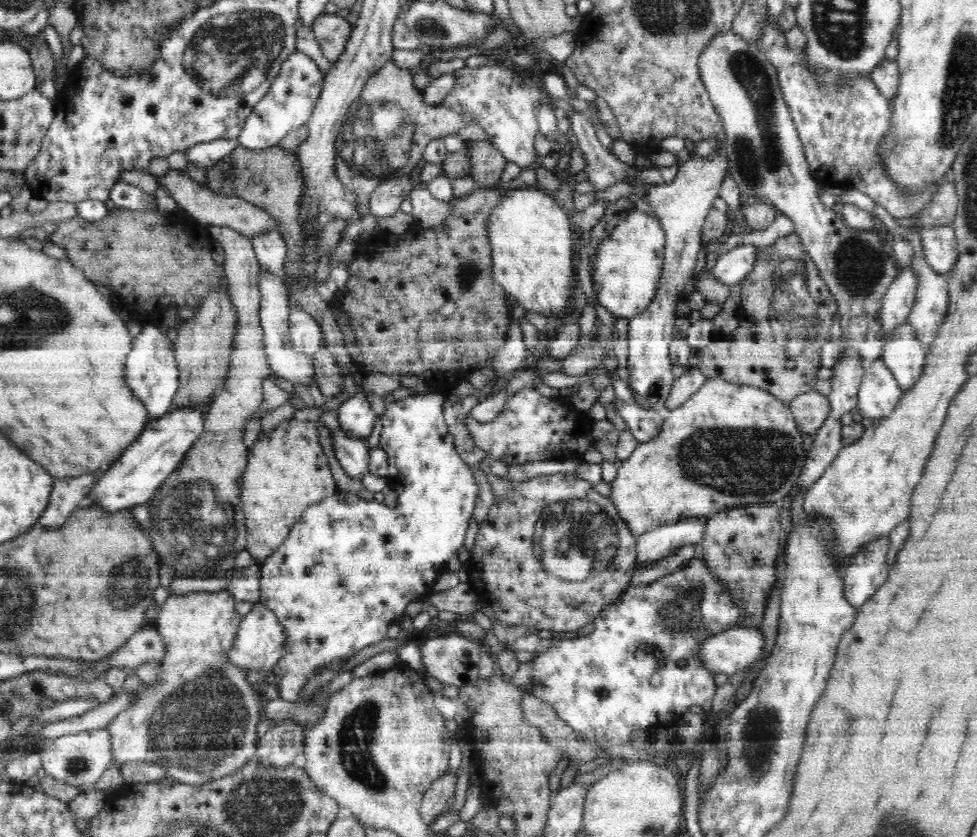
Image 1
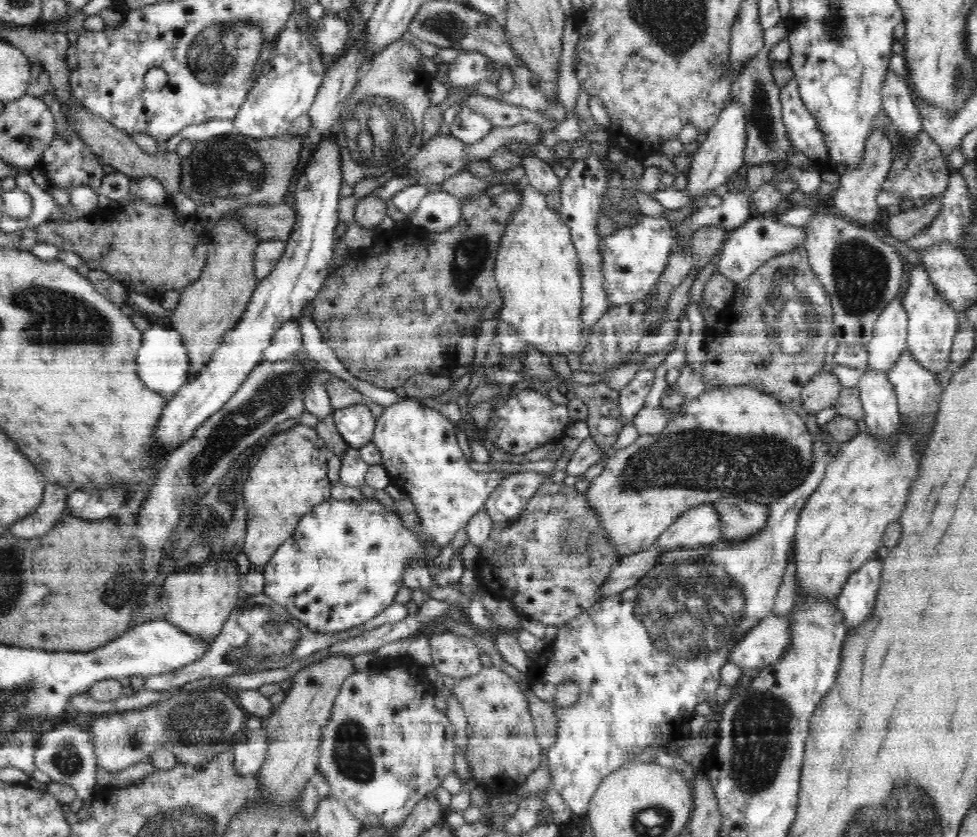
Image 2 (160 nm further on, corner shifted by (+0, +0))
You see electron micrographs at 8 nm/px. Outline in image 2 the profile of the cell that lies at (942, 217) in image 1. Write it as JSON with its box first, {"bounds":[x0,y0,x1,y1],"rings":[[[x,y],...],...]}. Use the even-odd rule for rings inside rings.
{"bounds":[884,197,940,241],"rings":[[[935,197],[916,210],[897,213],[886,222],[884,229],[898,241],[905,241],[920,234],[926,226],[932,224],[936,214],[940,212],[940,197]]]}

